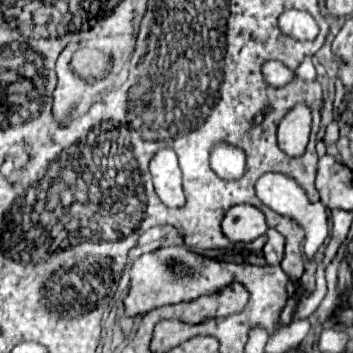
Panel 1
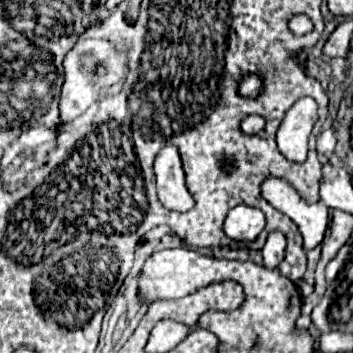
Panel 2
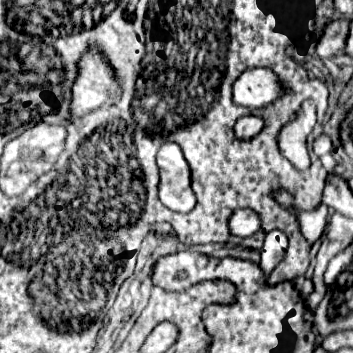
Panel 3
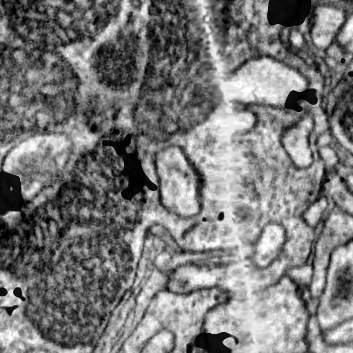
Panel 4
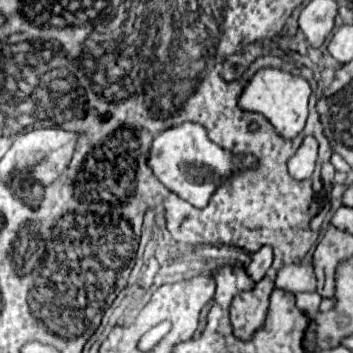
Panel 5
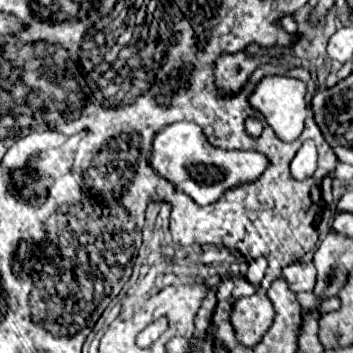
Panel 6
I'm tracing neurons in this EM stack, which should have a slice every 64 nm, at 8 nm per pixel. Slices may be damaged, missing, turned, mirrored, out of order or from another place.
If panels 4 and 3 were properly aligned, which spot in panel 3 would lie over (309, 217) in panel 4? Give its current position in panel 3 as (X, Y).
(310, 225)

